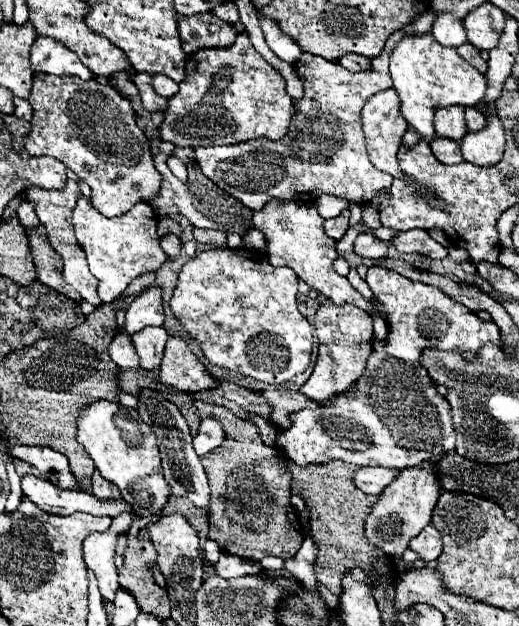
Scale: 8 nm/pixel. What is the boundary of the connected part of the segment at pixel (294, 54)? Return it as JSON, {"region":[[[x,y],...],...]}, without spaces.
{"region":[[[260,18],[260,26],[262,26],[262,30],[264,30],[264,36],[266,36],[268,46],[272,48],[272,52],[274,52],[278,58],[282,58],[284,62],[290,62],[290,64],[294,64],[294,62],[300,60],[302,48],[300,48],[290,36],[286,36],[274,20],[270,20],[270,18]]]}

